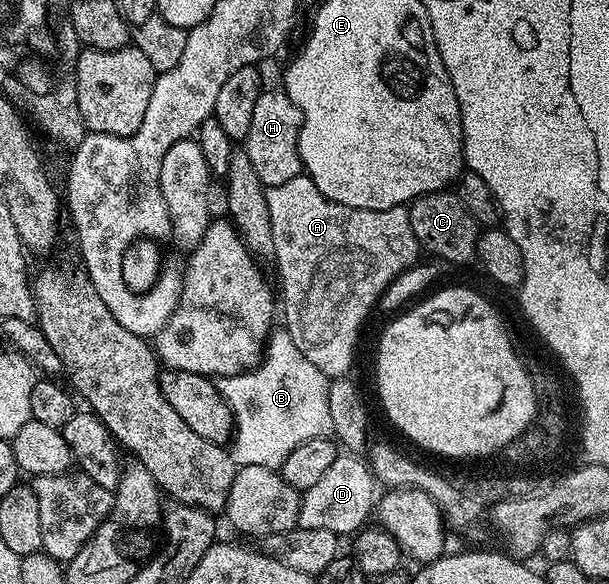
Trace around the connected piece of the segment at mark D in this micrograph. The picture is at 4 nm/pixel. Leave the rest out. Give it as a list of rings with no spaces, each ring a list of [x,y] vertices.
[[[340,452],[330,469],[301,493],[296,524],[301,530],[326,528],[326,532],[334,532],[337,536],[352,536],[373,517],[377,505],[378,483],[372,475],[372,467],[355,453]]]

